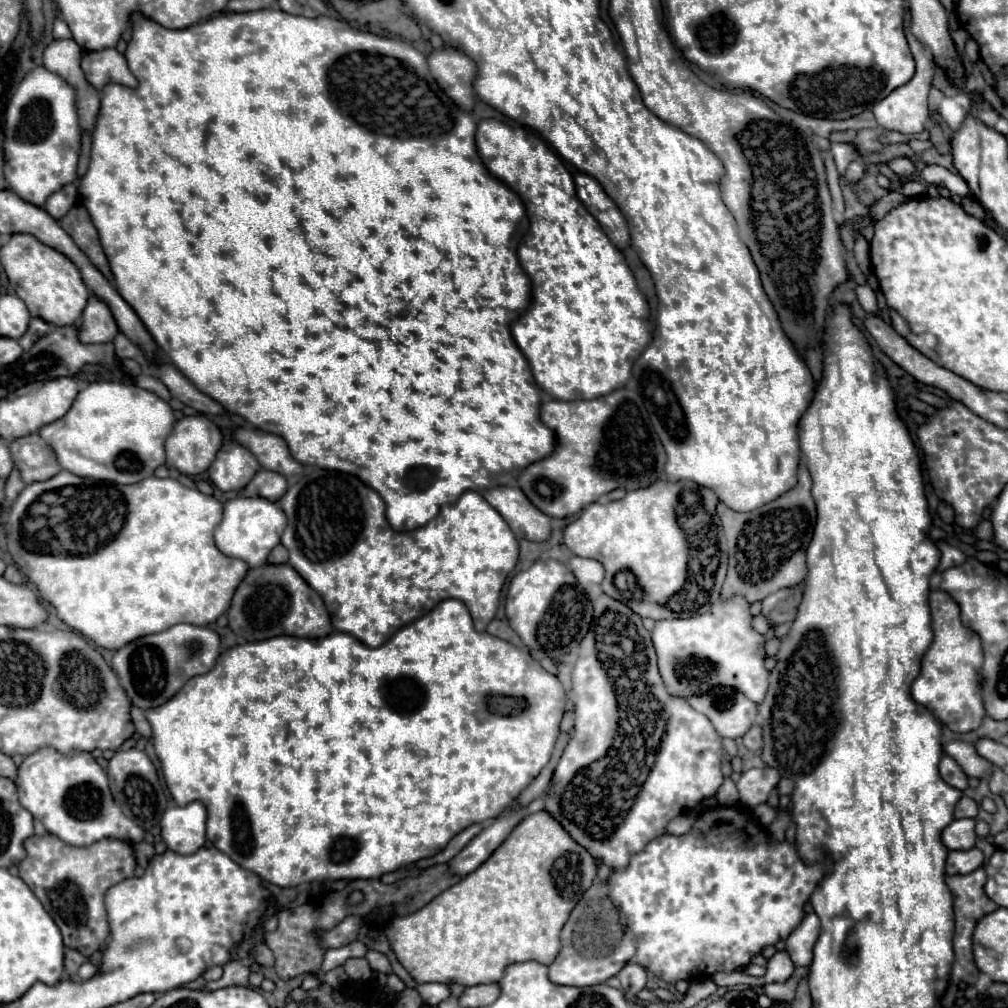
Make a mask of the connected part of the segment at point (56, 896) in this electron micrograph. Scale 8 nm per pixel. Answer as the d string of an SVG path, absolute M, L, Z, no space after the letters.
M35 834L25 842L25 850L27 856L19 862L19 876L59 926L65 946L75 948L85 956L95 954L109 936L105 892L111 886L135 876L135 852L131 844L105 838L79 848L69 846L53 834Z

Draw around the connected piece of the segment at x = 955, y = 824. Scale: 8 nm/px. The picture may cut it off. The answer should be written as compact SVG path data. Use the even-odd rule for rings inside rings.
M953 820L941 834L941 842L947 850L969 850L975 846L975 820Z

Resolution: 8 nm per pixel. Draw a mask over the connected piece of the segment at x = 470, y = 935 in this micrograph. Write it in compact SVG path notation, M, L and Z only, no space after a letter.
M545 810L529 814L475 872L435 896L421 910L403 918L395 916L385 928L389 930L389 944L401 966L421 984L457 982L461 986L475 986L499 982L507 964L529 960L541 964L553 962L561 950L559 932L575 904L593 884L595 874L597 864L593 856L585 848L577 846L577 842L561 830L559 822L553 822Z

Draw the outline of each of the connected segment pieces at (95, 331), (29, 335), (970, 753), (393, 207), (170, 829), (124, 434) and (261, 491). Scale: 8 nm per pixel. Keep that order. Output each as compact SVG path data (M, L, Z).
M91 294L85 310L83 310L83 324L81 324L81 338L85 342L109 342L119 332L117 322L113 318L111 308L107 302L95 294Z
M31 318L27 332L19 338L21 348L23 348L23 350L29 350L29 346L33 346L33 342L35 342L37 338L41 338L41 334L47 334L47 330L49 330L49 324L47 324L45 320L41 320L41 318Z
M953 740L953 742L947 742L943 748L945 748L945 754L949 754L963 768L963 772L967 776L981 780L981 778L989 778L993 774L993 764L989 760L981 758L971 744Z
M255 10L247 14L229 14L229 16L215 16L207 22L183 28L183 30L167 30L159 26L153 20L147 20L139 14L133 16L133 38L127 44L125 58L129 62L129 68L133 76L137 78L137 88L127 88L127 86L117 86L117 84L107 84L103 88L103 98L101 98L101 110L97 118L97 126L93 132L93 146L91 146L91 162L87 174L81 178L79 192L83 196L83 204L89 210L93 224L97 226L101 246L109 258L119 294L125 298L125 302L137 312L157 346L161 346L163 354L171 360L177 370L197 386L203 394L209 398L217 400L227 412L243 416L247 422L251 422L255 428L277 434L285 442L289 442L289 450L293 458L301 464L317 464L319 468L325 470L339 470L345 474L357 476L363 484L379 492L379 496L385 500L387 506L387 520L395 532L411 532L419 526L425 526L429 520L433 520L443 504L449 504L457 500L465 490L475 490L475 492L485 492L491 488L499 486L509 486L517 480L517 476L533 462L539 462L547 456L553 454L557 440L553 430L549 430L539 416L541 408L541 394L543 390L537 386L531 366L521 354L519 346L515 344L511 336L511 324L521 314L527 310L531 302L531 280L523 272L519 258L517 258L517 246L515 234L519 226L519 240L525 236L529 222L527 222L527 212L503 182L493 178L485 166L481 166L481 158L475 148L475 120L471 112L461 110L455 106L441 90L435 86L435 82L425 80L415 68L405 64L399 56L395 54L421 54L415 50L409 42L401 38L389 38L389 36L377 36L373 32L363 32L353 28L345 20L321 16L321 18L301 18L301 16L291 16L281 10Z
M201 802L171 806L161 818L161 836L169 850L193 854L205 844L207 810Z
M97 380L83 386L71 410L57 422L43 426L39 434L55 450L63 470L69 470L85 478L109 480L117 484L133 484L153 476L155 468L165 464L165 440L171 434L173 424L175 424L175 418L173 418L171 406L157 394L143 390L135 384L123 384L115 380Z
M259 470L255 474L255 478L249 482L249 486L245 486L243 496L263 496L263 498L273 498L273 502L279 502L281 494L285 494L287 490L287 480L271 470Z

